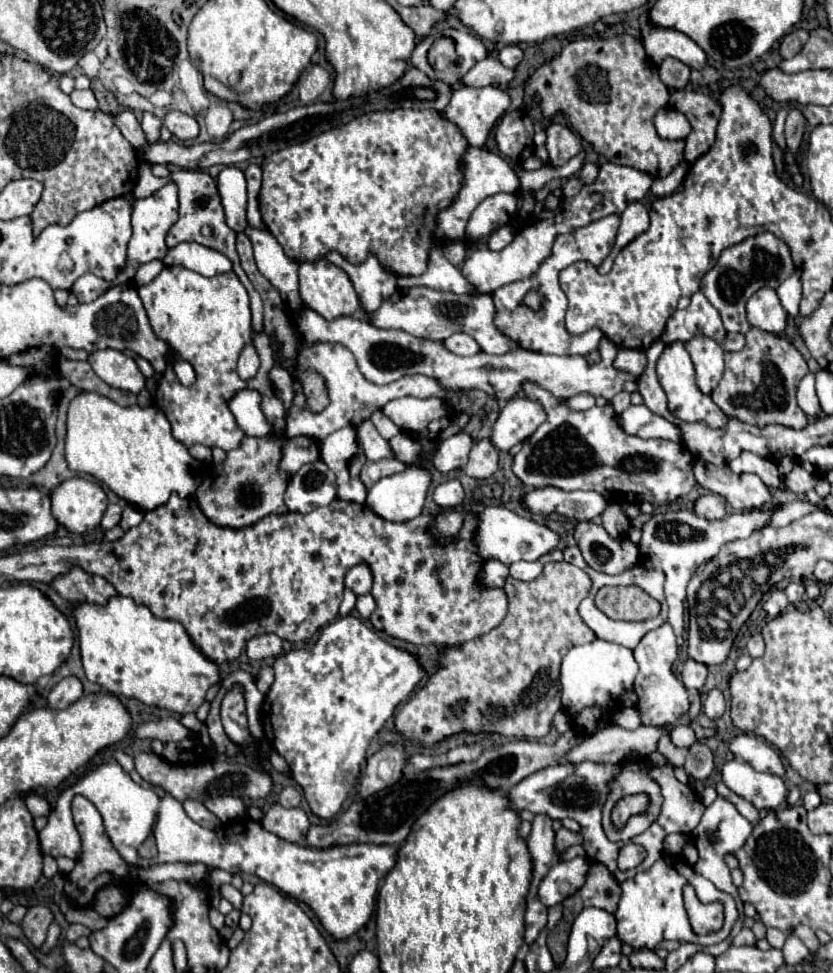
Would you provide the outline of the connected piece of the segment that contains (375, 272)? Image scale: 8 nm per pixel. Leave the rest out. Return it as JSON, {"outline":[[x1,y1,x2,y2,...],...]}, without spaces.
{"outline":[[330,251,326,259,348,273,366,313,376,311,380,303,396,291,396,275,392,271,386,271,374,255,368,255,368,259,358,265,348,263,338,251]]}

